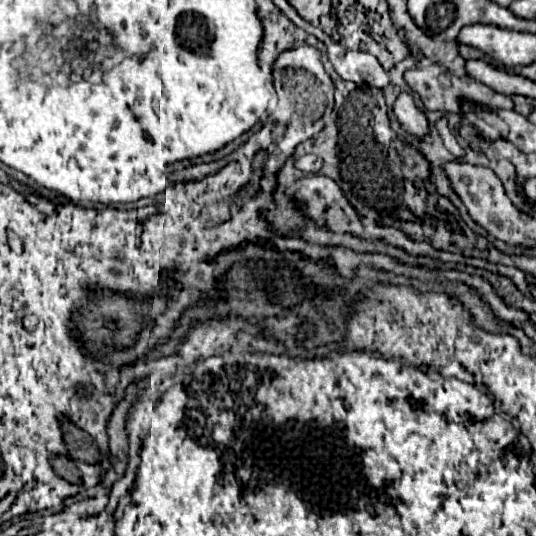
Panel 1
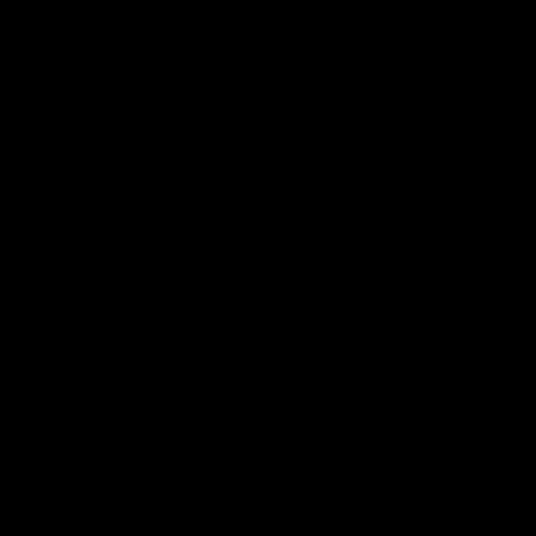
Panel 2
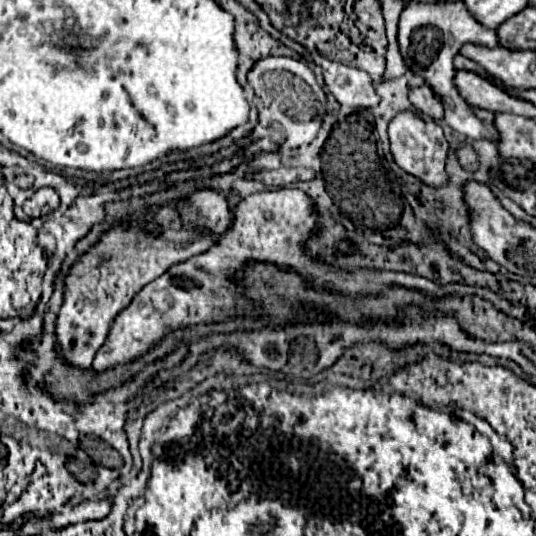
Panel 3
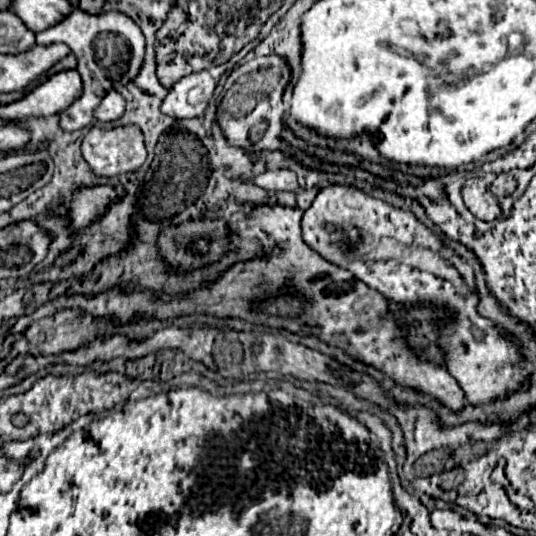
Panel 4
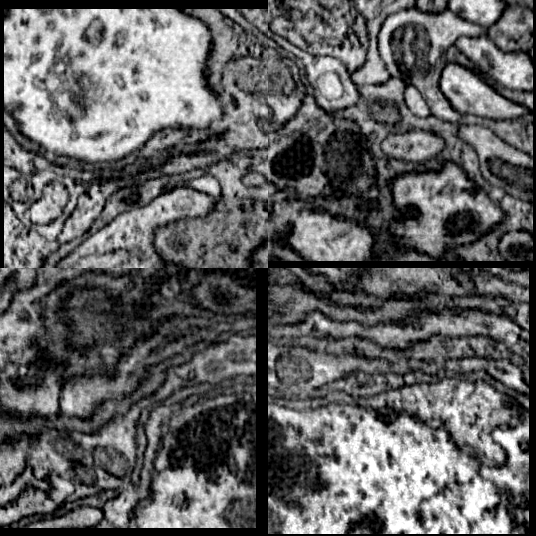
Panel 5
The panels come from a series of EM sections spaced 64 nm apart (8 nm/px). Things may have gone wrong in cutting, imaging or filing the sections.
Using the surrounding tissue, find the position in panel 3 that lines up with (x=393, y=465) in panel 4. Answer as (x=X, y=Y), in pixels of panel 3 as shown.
(x=151, y=461)

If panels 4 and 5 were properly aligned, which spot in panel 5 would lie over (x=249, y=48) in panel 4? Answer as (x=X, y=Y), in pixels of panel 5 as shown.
(x=277, y=36)

